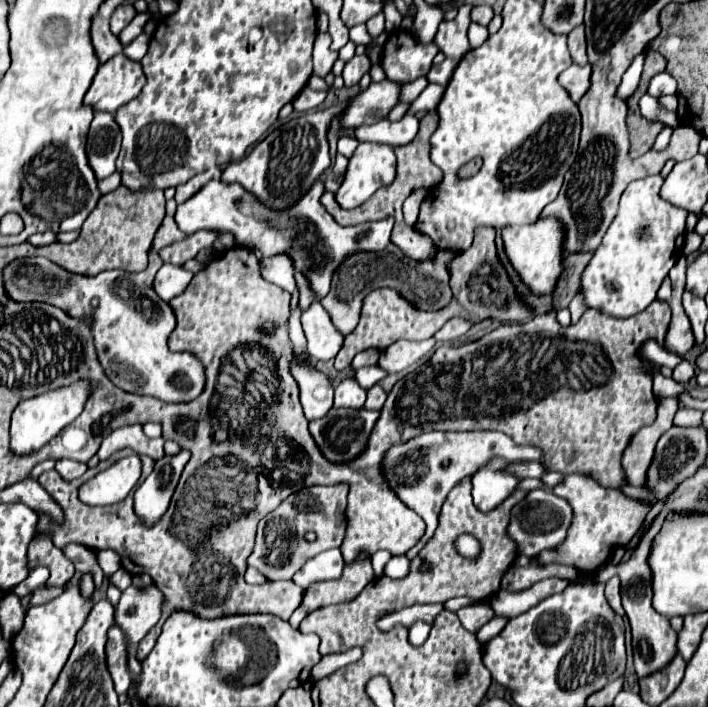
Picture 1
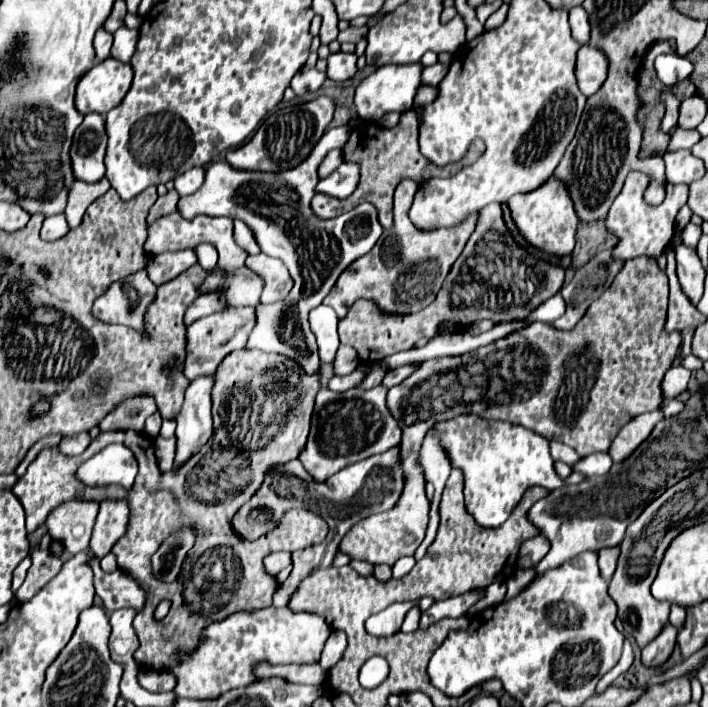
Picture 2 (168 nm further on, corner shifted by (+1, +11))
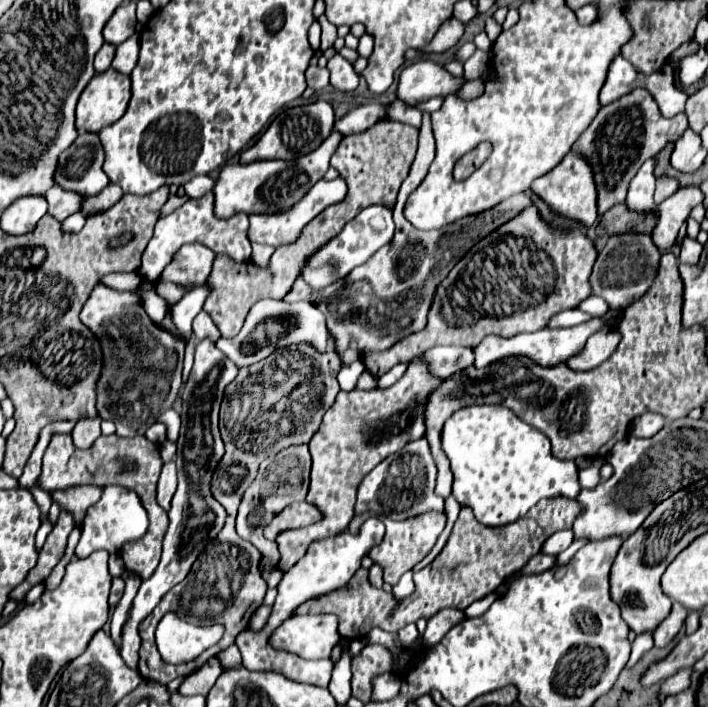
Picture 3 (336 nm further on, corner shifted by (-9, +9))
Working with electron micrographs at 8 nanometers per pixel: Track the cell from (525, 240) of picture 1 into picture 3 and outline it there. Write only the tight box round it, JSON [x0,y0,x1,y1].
[531,150,597,228]

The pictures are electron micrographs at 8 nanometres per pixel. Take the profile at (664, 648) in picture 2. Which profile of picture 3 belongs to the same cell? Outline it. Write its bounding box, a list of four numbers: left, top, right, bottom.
[653,602,687,648]

